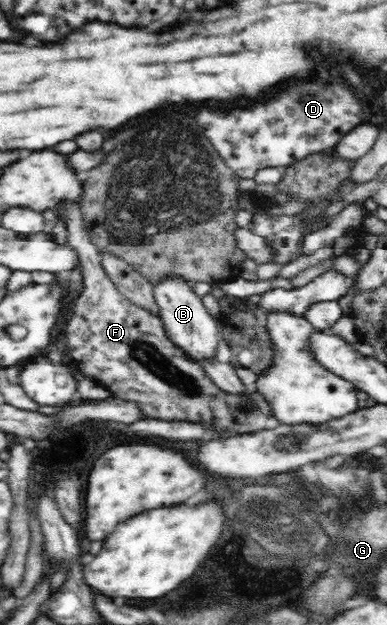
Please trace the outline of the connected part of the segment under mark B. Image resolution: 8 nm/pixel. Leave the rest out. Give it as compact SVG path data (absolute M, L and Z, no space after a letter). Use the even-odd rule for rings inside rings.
M167 275L153 285L155 302L159 305L159 318L163 321L167 337L171 337L171 341L175 341L197 364L207 357L213 357L217 343L221 341L221 332L216 318L207 311L203 299L189 285L188 280L177 275Z

